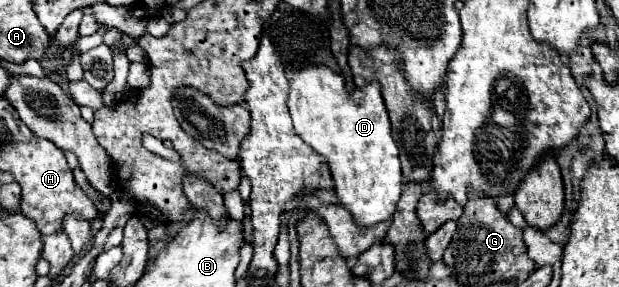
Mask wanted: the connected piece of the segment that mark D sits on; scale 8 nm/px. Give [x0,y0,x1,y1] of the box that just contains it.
[287,64,403,226]

